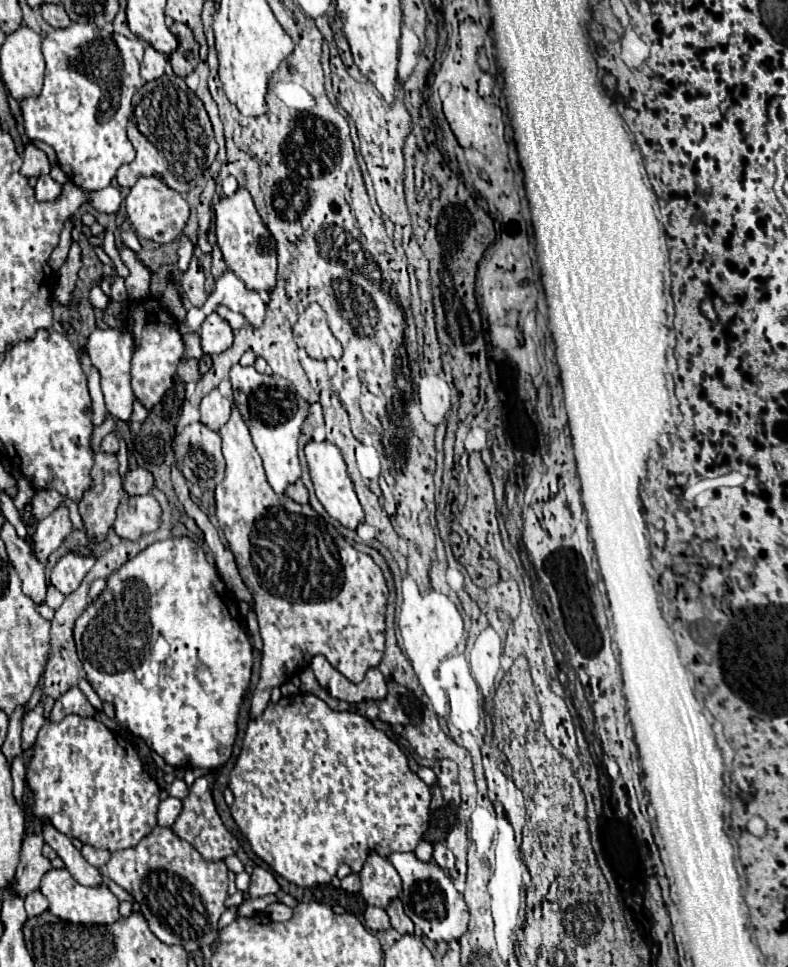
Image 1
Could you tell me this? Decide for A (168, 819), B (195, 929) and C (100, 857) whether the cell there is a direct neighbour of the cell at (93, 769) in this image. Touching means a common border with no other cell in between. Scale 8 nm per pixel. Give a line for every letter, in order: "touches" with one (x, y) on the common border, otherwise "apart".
A: touches (157, 813)
B: touches (135, 844)
C: touches (97, 847)

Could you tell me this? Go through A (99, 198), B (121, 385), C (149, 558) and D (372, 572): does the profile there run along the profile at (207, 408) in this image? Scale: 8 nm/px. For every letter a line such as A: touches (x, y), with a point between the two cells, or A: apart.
A: apart
B: apart
C: apart
D: touches (227, 420)

